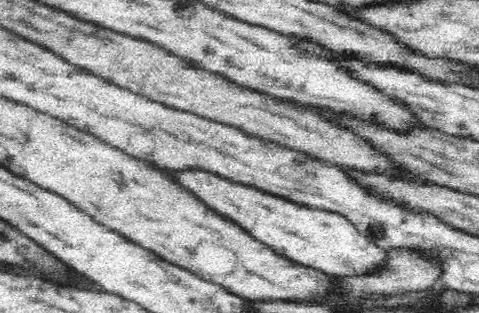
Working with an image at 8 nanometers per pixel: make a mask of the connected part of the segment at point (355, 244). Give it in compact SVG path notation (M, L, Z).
M205 171L174 175L177 182L195 193L211 210L236 222L273 251L299 264L321 270L336 278L367 277L367 274L385 272L389 265L388 252L360 234L354 224L339 214L310 210L273 194L261 193L251 187L241 187Z

